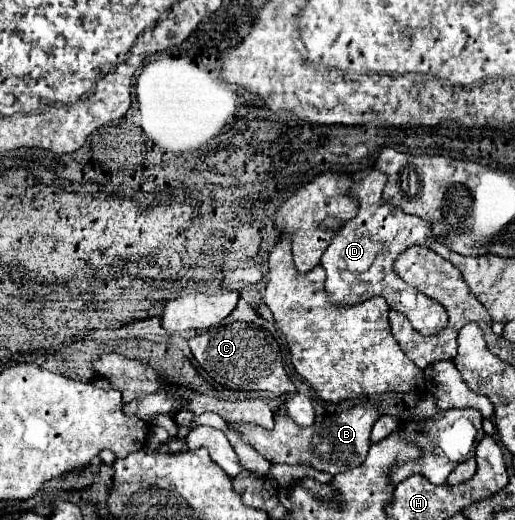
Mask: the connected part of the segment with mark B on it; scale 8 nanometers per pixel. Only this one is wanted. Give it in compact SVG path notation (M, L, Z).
M356 406L342 414L328 416L322 422L312 424L310 428L298 426L286 414L274 416L272 430L264 430L260 426L250 426L250 424L228 424L228 426L230 430L238 432L246 444L256 448L256 452L264 456L270 464L304 464L306 462L316 470L340 474L364 462L370 448L370 430L378 418L380 418L380 412L374 406Z

